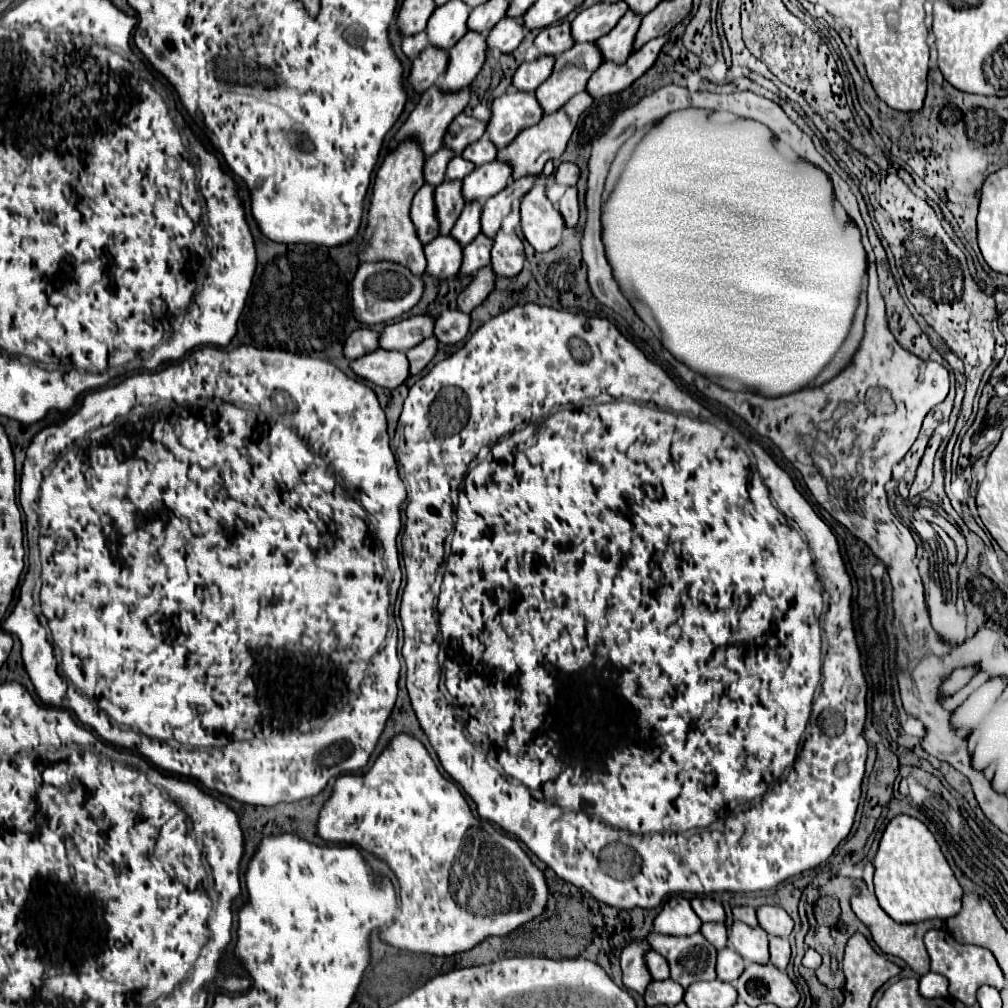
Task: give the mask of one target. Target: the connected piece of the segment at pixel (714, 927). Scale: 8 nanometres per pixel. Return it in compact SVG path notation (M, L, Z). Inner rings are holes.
M703 924L699 930L717 950L727 946L727 928L725 924Z

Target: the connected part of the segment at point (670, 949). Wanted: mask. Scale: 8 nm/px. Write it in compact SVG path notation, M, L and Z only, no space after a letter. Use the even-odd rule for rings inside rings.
M647 934L647 944L651 950L659 952L671 970L671 980L687 988L699 980L715 980L715 954L717 950L703 940L703 936L663 936Z

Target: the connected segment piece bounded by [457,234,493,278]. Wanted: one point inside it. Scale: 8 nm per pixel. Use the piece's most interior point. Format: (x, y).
(476, 255)

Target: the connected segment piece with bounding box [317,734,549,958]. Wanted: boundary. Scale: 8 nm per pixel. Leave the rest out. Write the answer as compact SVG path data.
M411 734L393 736L367 772L343 774L335 780L331 796L319 812L317 834L325 842L363 848L393 870L399 880L401 914L389 928L379 932L379 938L399 950L449 958L473 950L491 936L509 936L547 908L549 884L545 874L531 862L517 840L473 816L457 784L437 770L423 742Z

